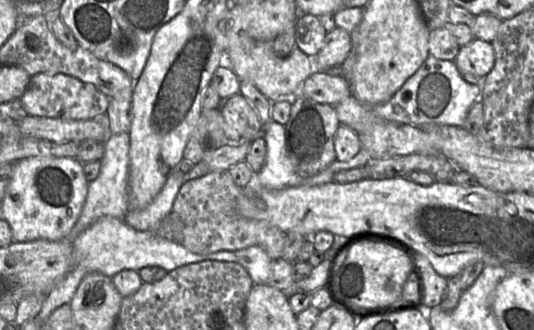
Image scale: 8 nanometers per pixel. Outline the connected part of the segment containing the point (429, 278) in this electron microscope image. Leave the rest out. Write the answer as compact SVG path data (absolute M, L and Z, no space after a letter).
M410 249L410 255L423 283L422 308L431 309L439 306L446 292L448 278L439 275L422 254Z

